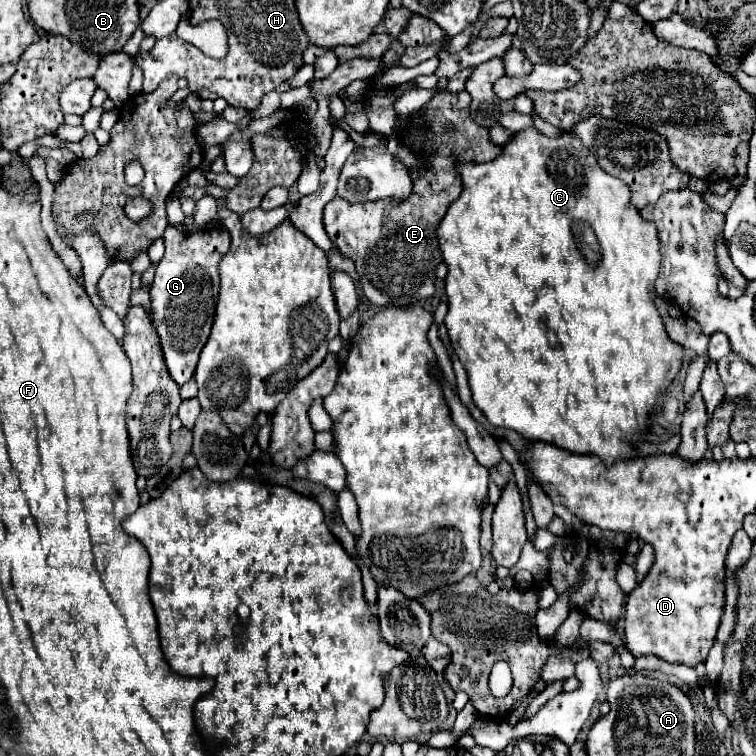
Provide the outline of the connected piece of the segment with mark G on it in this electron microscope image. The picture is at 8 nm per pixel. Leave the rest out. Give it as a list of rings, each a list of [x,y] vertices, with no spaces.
[[[169,226],[163,240],[165,254],[155,268],[155,280],[151,284],[153,326],[161,338],[167,370],[171,378],[183,386],[193,378],[199,354],[211,334],[219,298],[219,260],[227,254],[231,236],[223,226],[199,230],[195,234],[183,234]]]

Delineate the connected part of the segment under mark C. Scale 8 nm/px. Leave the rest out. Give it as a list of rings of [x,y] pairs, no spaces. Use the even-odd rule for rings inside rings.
[[[525,128],[503,146],[501,156],[485,164],[463,164],[459,166],[459,176],[463,178],[463,192],[459,200],[449,206],[437,230],[441,252],[449,266],[445,280],[445,290],[449,296],[449,312],[445,316],[447,332],[459,362],[467,370],[475,406],[495,428],[511,428],[527,440],[543,440],[575,454],[599,456],[607,468],[617,460],[641,458],[635,442],[645,442],[655,406],[667,392],[667,386],[671,386],[679,374],[685,356],[685,348],[669,338],[663,318],[655,306],[655,280],[659,276],[661,264],[655,226],[643,220],[639,210],[631,204],[631,192],[627,184],[601,170],[595,156],[571,132],[561,138],[547,138],[535,128]],[[549,332],[559,334],[557,350],[551,350],[549,346]]]

